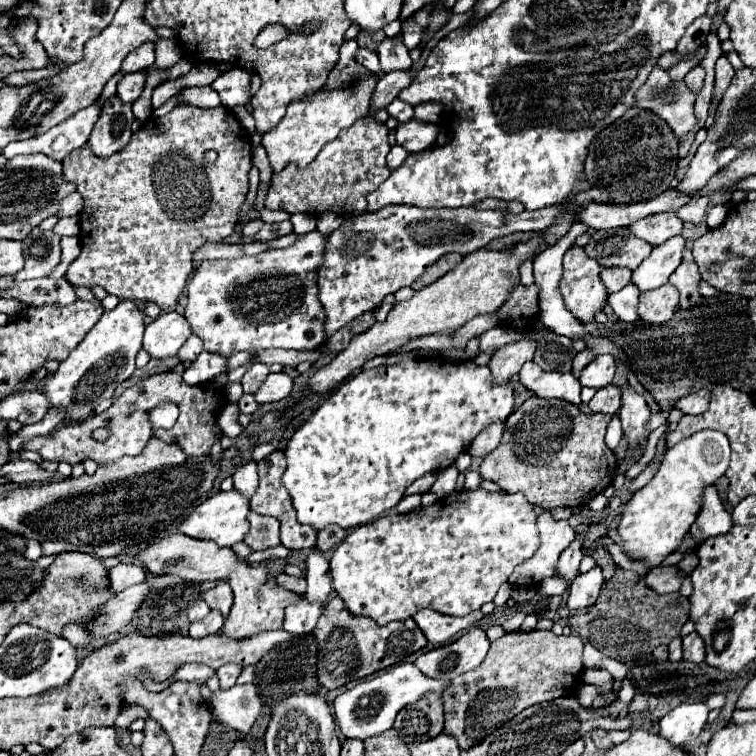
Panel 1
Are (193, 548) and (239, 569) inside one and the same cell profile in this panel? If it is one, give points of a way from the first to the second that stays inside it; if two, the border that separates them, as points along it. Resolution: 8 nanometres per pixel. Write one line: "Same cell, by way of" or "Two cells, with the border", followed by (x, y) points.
Same cell, by way of (212, 564)

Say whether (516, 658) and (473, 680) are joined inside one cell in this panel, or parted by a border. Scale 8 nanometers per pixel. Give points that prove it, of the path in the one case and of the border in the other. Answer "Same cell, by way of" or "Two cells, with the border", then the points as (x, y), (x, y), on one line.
Same cell, by way of (494, 665)

